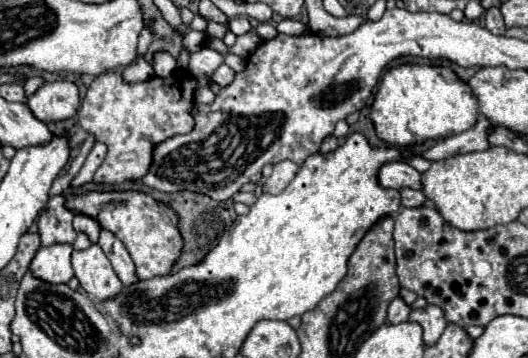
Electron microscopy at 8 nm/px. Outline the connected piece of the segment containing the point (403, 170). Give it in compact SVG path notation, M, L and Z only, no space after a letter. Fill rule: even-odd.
M403 160L383 164L377 172L377 180L379 180L379 186L393 188L393 190L401 190L401 188L419 190L421 188L421 174Z

